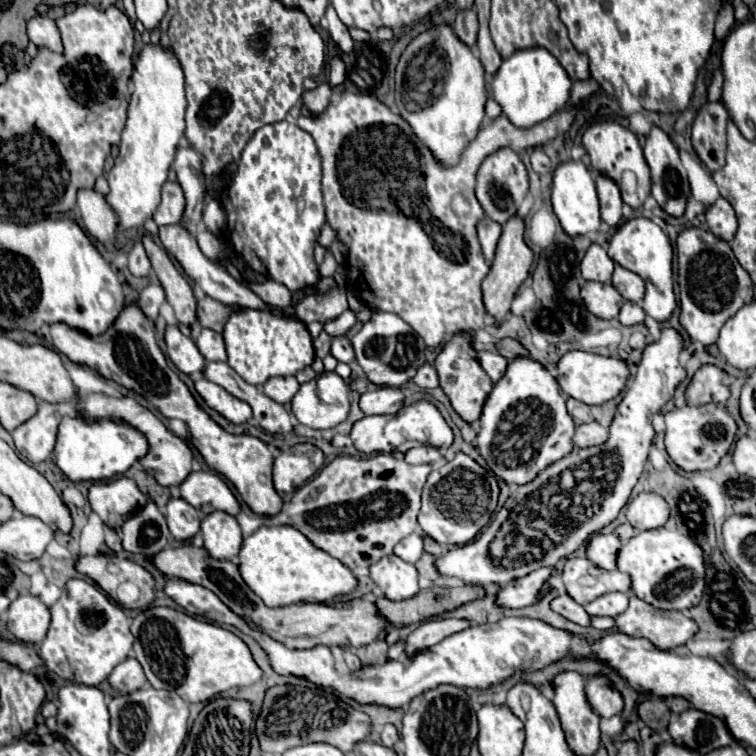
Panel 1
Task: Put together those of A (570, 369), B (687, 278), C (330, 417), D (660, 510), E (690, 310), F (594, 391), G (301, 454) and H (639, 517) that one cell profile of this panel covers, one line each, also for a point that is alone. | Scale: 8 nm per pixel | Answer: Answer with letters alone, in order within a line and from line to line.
A F
B E
C
D H
G

